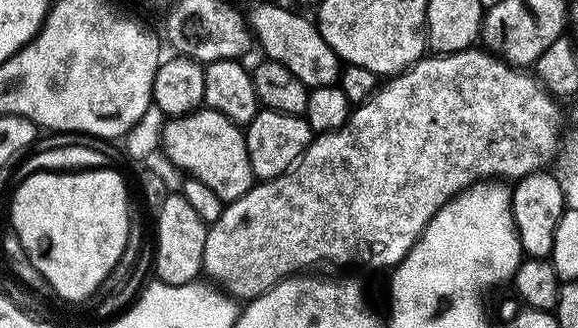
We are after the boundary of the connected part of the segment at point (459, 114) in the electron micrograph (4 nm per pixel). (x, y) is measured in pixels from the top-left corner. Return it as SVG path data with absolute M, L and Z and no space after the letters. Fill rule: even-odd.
M471 47L459 53L444 53L441 55L426 55L415 65L411 65L404 73L389 78L362 105L351 112L346 125L331 133L320 133L310 142L310 146L302 152L302 157L289 173L281 173L271 181L258 181L240 199L229 202L223 208L220 219L209 226L206 231L204 243L204 259L202 267L207 277L215 286L221 287L229 296L235 299L253 299L268 291L277 281L286 277L301 274L309 265L317 261L343 261L350 265L371 265L374 269L393 267L408 255L408 251L418 241L418 236L424 227L444 203L448 203L475 181L483 179L517 179L527 177L529 173L549 166L555 158L560 144L560 131L558 133L558 109L555 98L551 97L541 84L529 72L521 68L506 64L501 57L495 57L489 51L478 47Z

